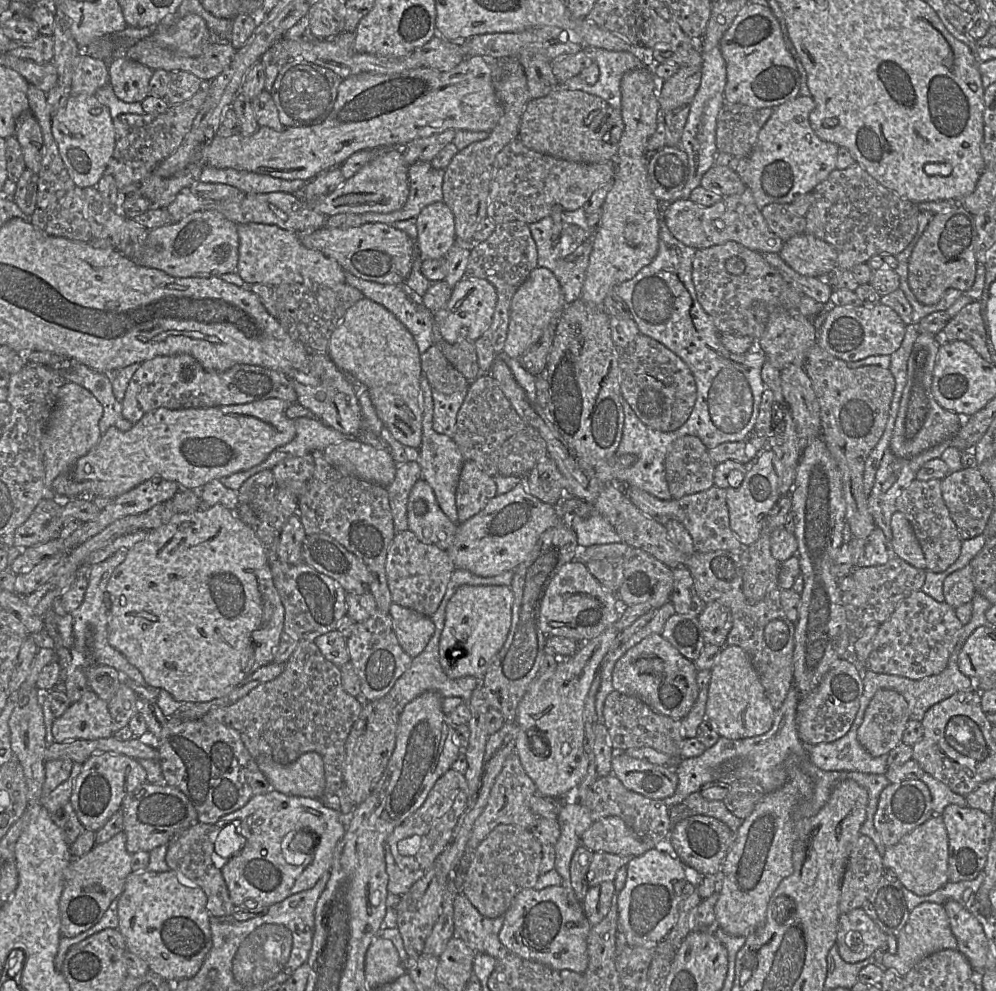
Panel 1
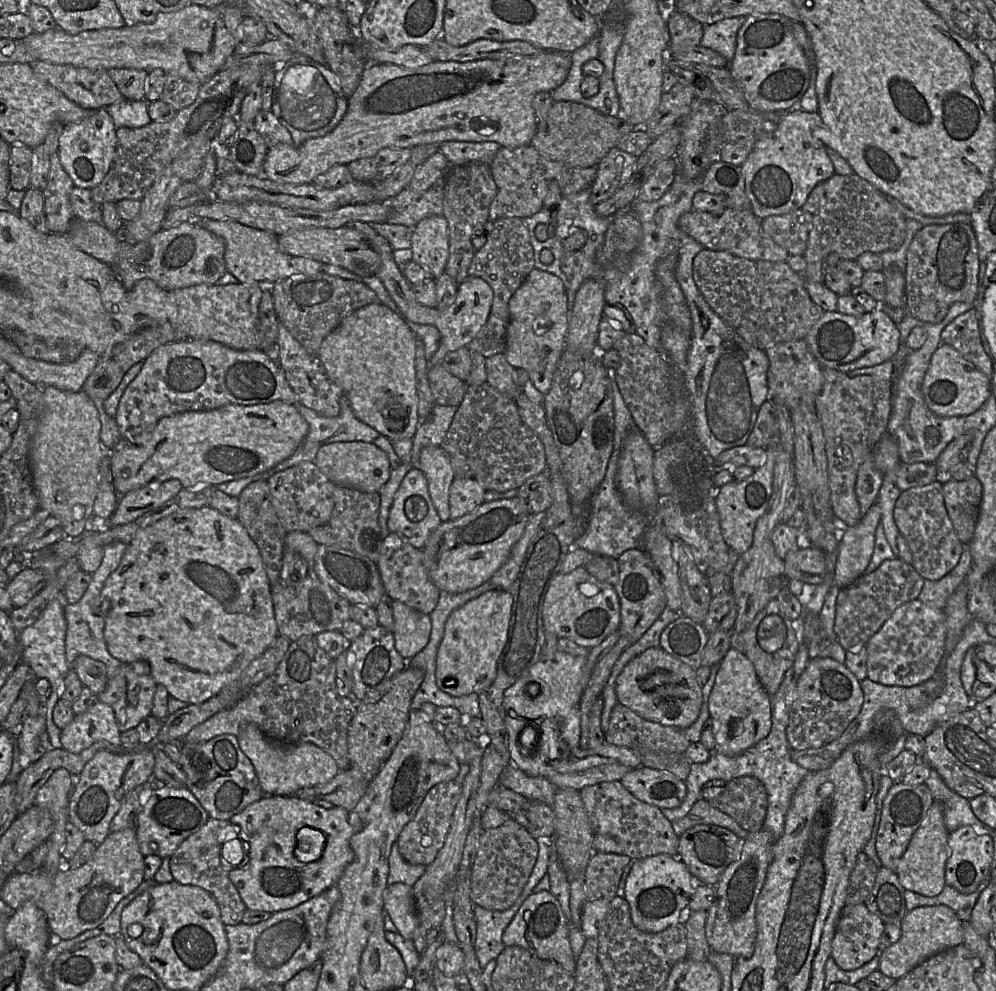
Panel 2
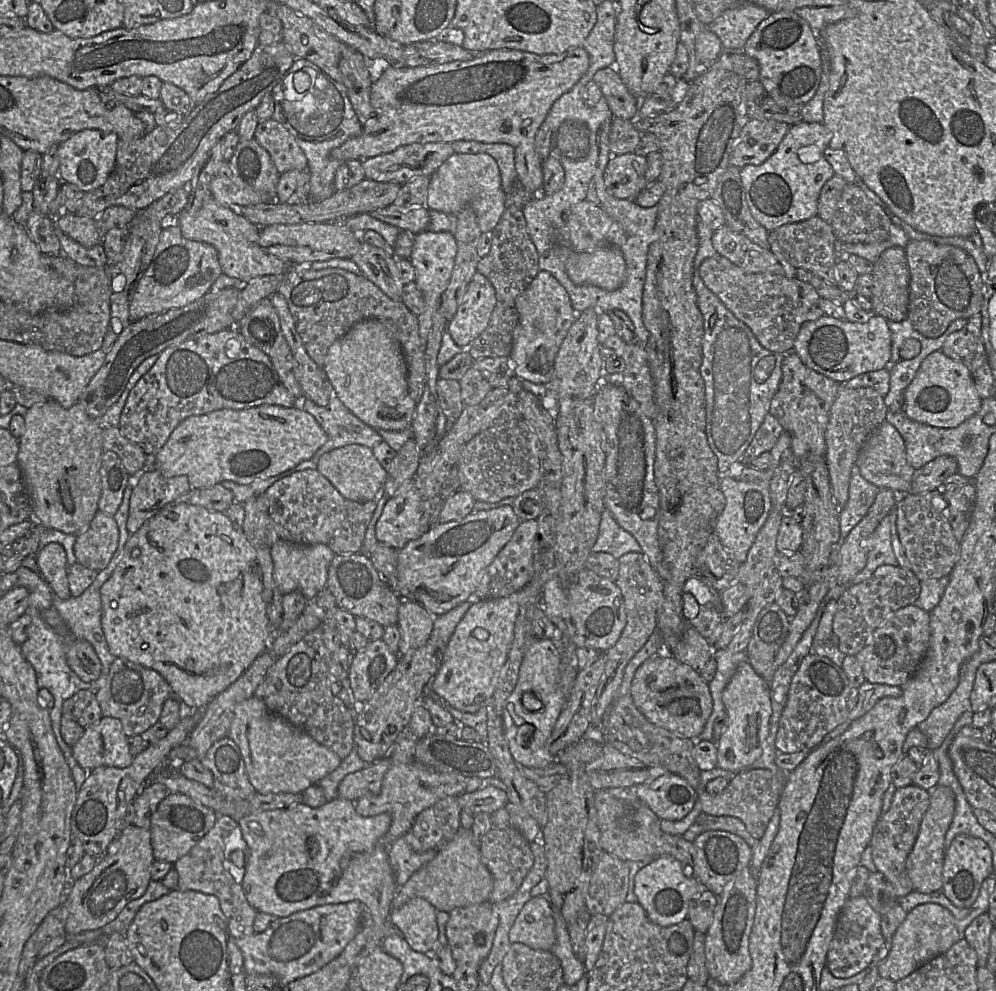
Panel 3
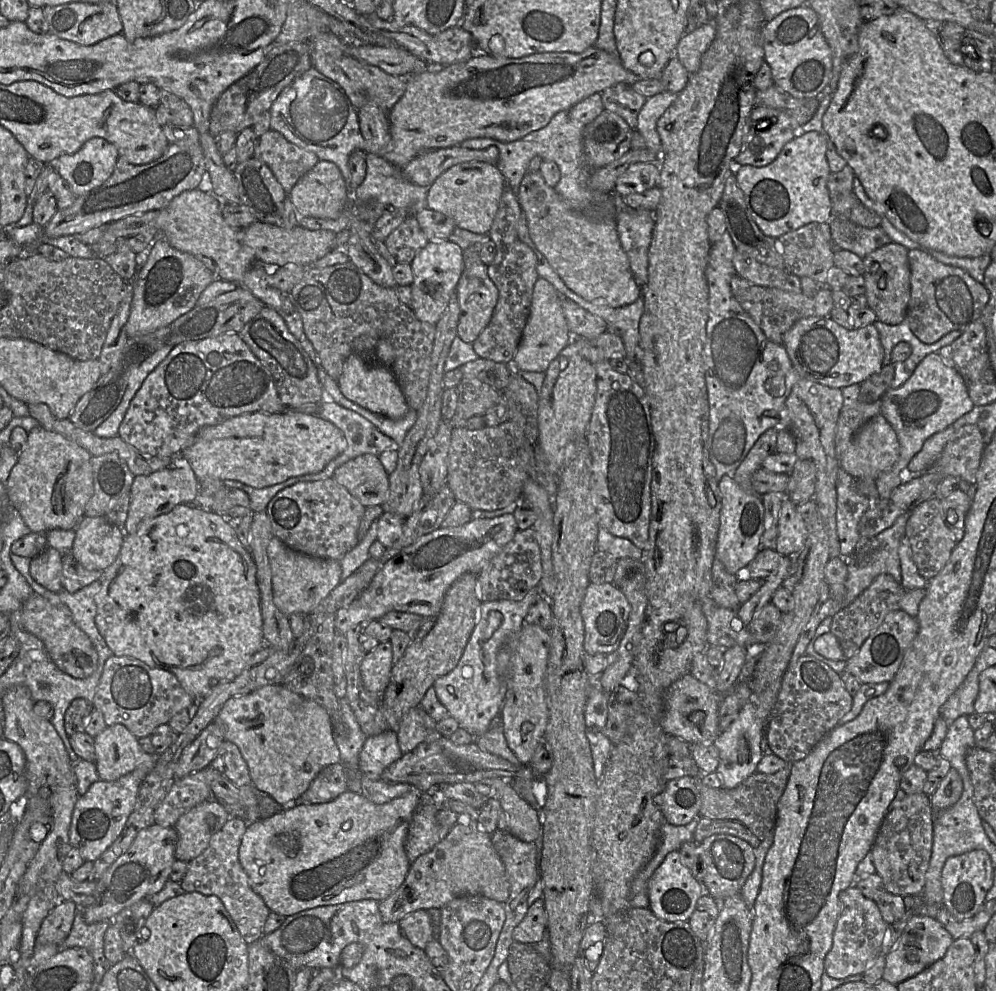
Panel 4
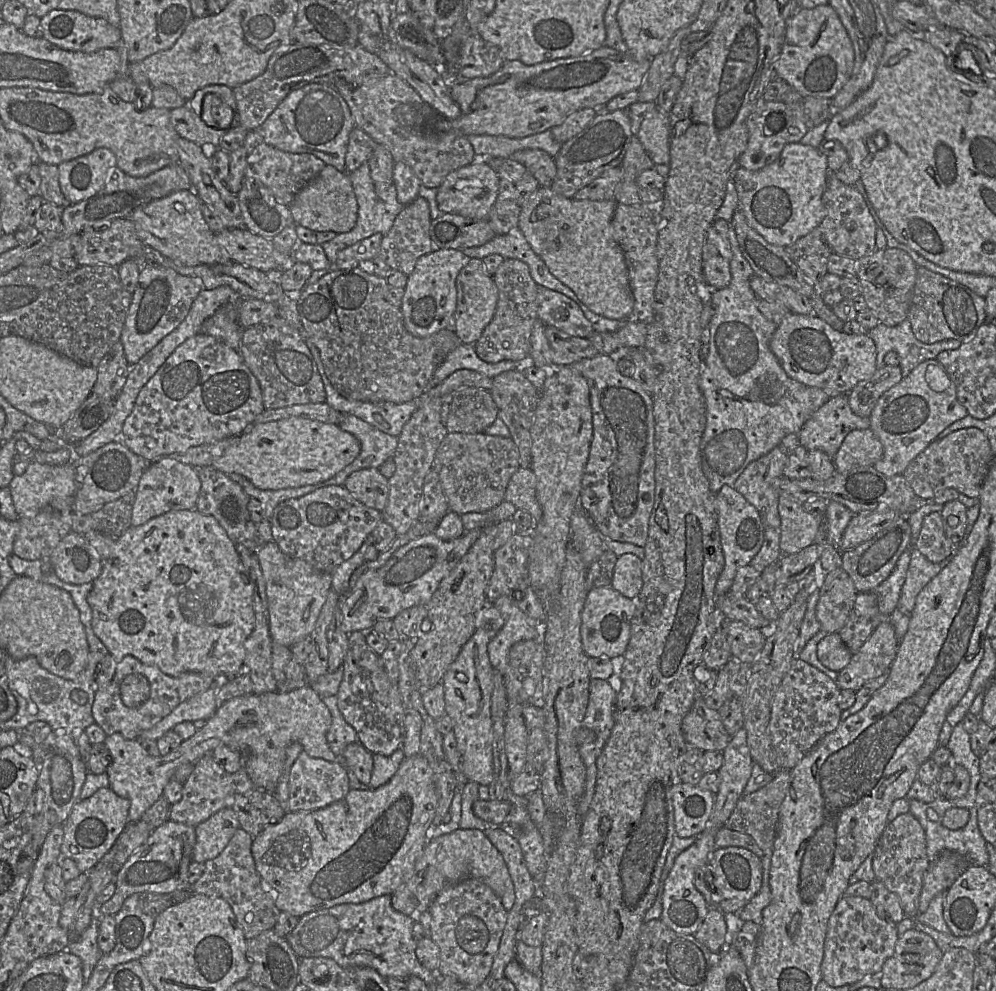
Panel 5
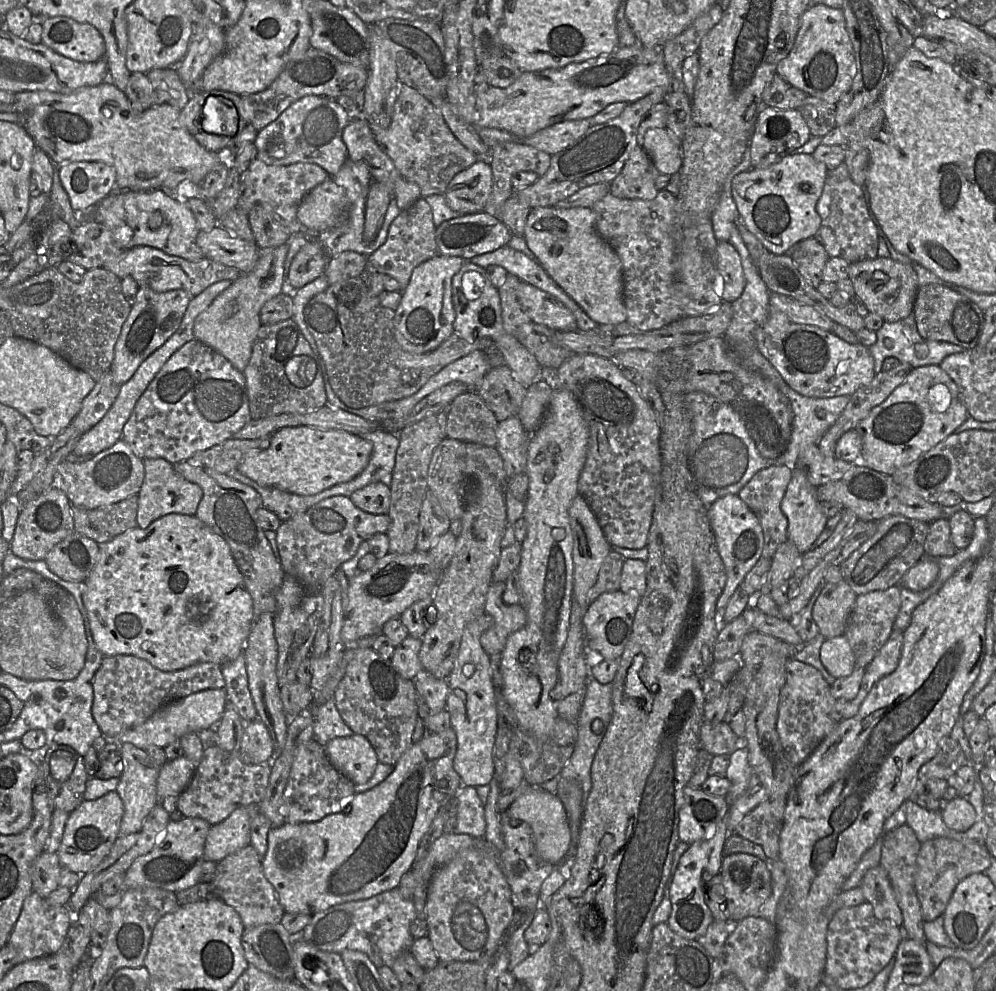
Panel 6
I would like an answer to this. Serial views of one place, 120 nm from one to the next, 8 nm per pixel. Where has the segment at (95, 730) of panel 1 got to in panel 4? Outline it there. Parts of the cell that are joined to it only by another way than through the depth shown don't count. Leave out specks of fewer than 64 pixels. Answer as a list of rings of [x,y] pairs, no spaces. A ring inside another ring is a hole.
[[[123,724],[107,726],[94,737],[94,744],[94,763],[104,781],[115,781],[137,768],[150,772],[158,757],[144,752],[138,738]]]

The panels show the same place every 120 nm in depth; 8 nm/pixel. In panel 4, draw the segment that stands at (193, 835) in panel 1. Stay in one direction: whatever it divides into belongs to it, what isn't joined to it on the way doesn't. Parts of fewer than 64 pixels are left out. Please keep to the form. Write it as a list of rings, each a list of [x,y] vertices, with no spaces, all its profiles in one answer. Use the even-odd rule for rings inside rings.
[[[231,817],[210,839],[208,847],[187,863],[187,871],[180,882],[185,892],[199,892],[217,896],[234,921],[243,940],[250,944],[264,935],[264,925],[270,914],[263,899],[250,887],[246,872],[239,861],[239,848],[247,824],[238,817]]]

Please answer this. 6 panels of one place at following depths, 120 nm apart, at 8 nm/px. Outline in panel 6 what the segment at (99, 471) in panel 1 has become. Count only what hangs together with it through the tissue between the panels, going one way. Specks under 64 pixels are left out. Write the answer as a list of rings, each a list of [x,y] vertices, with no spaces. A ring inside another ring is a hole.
[[[311,426],[283,427],[271,435],[267,449],[247,456],[237,471],[262,486],[314,495],[358,476],[367,467],[372,451],[370,441],[347,431]]]

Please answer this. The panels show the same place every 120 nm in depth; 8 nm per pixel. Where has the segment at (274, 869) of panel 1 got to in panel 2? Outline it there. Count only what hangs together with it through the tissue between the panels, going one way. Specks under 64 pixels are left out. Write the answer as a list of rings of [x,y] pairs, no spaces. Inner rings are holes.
[[[264,795],[261,799],[247,806],[243,811],[233,815],[229,822],[240,827],[239,840],[247,846],[247,859],[240,867],[229,870],[229,879],[237,889],[239,896],[248,910],[275,913],[294,908],[307,900],[318,896],[330,887],[336,886],[345,868],[352,862],[354,852],[349,841],[359,831],[349,823],[349,812],[341,807],[322,808],[312,802],[296,796]],[[302,827],[319,830],[323,835],[324,844],[318,847],[312,858],[302,862],[295,857],[296,832]]]

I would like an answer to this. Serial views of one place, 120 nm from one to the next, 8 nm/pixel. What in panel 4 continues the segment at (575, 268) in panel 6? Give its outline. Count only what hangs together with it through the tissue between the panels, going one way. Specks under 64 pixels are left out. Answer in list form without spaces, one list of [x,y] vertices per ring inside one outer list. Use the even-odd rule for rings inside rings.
[[[539,171],[525,174],[517,198],[527,220],[530,238],[570,290],[587,301],[613,308],[629,305],[642,296],[642,289],[637,285],[629,259],[622,249],[615,220],[591,218],[572,209],[555,189],[545,183]]]

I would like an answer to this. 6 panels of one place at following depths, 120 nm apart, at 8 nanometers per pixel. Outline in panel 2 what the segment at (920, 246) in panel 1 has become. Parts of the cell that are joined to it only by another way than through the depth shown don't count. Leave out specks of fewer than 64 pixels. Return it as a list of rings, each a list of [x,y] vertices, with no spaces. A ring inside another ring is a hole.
[[[946,223],[922,227],[913,237],[906,254],[905,292],[907,313],[923,323],[943,321],[949,308],[957,302],[974,304],[978,294],[978,244],[970,224]]]

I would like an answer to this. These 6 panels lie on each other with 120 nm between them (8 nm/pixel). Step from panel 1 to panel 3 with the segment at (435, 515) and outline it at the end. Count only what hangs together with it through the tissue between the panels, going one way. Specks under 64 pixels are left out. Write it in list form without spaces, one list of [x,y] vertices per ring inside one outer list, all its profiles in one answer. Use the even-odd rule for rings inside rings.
[[[415,478],[406,480],[388,499],[376,524],[376,537],[396,550],[421,537],[430,527],[423,514]]]

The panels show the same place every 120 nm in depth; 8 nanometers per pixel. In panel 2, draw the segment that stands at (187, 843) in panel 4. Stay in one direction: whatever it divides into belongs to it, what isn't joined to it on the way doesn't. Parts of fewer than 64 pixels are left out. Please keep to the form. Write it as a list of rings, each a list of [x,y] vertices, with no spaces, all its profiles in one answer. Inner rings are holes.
[[[161,785],[146,800],[137,818],[136,836],[140,852],[145,856],[170,858],[178,846],[200,830],[209,816],[188,788]]]

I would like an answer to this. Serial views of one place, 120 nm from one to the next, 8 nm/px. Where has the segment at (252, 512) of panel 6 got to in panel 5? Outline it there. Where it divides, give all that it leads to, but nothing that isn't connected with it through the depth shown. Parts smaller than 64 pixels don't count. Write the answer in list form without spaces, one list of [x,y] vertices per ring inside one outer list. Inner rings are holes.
[[[212,466],[194,467],[201,481],[201,490],[197,501],[197,510],[206,515],[212,515],[226,530],[233,544],[243,544],[250,551],[258,554],[263,542],[257,531],[257,524],[249,515],[247,504],[250,497],[243,488],[232,481],[228,475]]]

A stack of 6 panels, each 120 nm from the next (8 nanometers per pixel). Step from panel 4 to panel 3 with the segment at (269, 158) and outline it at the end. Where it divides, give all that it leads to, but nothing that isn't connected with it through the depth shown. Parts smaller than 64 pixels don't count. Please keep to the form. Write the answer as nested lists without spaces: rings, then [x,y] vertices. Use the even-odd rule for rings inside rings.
[[[273,118],[258,123],[254,138],[269,153],[279,174],[307,170],[305,153],[287,129]]]

